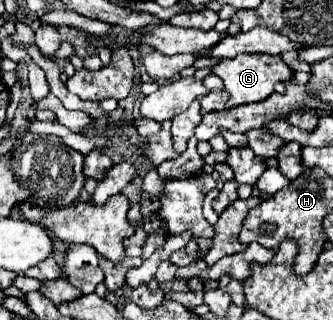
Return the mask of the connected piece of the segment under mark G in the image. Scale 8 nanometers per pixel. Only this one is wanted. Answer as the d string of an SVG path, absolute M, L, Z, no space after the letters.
M243 53L235 59L221 61L213 67L213 73L223 79L225 91L231 95L227 101L227 107L239 107L243 103L257 103L265 101L273 93L273 85L279 81L289 81L293 77L293 69L285 65L285 61L277 55L265 55L265 53Z

